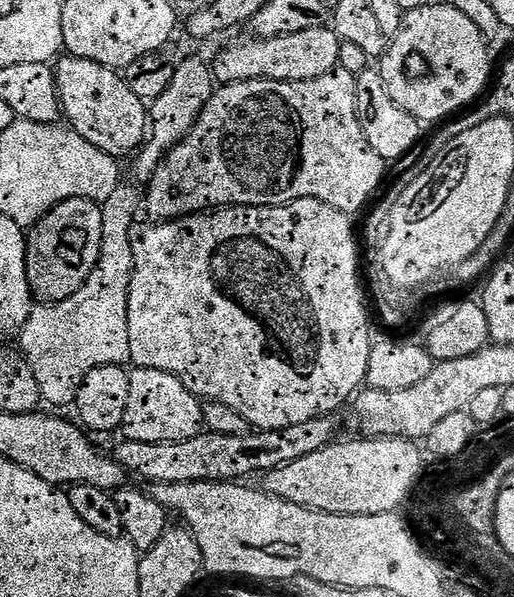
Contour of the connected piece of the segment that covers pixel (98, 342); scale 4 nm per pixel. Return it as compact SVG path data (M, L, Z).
M117 187L107 194L100 208L102 237L96 244L98 262L94 270L71 297L55 305L35 304L20 334L20 352L30 365L41 400L50 405L73 406L76 399L70 393L77 398L78 387L87 370L97 365L125 366L130 361L128 286L134 266L130 242L135 224L134 193L130 189Z

